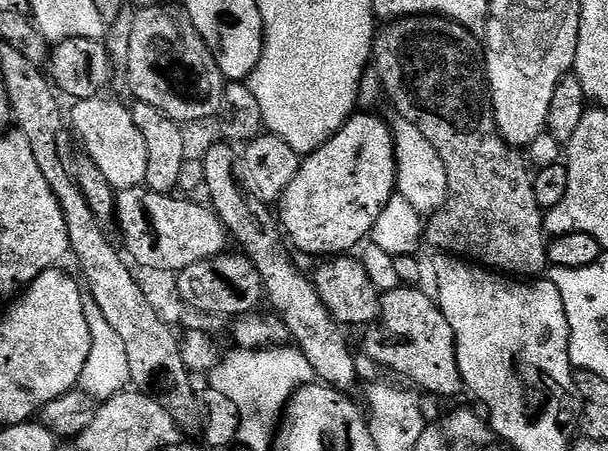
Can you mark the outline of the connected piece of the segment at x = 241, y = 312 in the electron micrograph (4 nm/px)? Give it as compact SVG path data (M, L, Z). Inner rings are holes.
M232 252L219 253L216 257L194 263L194 267L186 267L175 274L176 293L190 308L200 313L221 313L231 319L239 319L261 308L265 300L264 284L254 263L243 252Z

